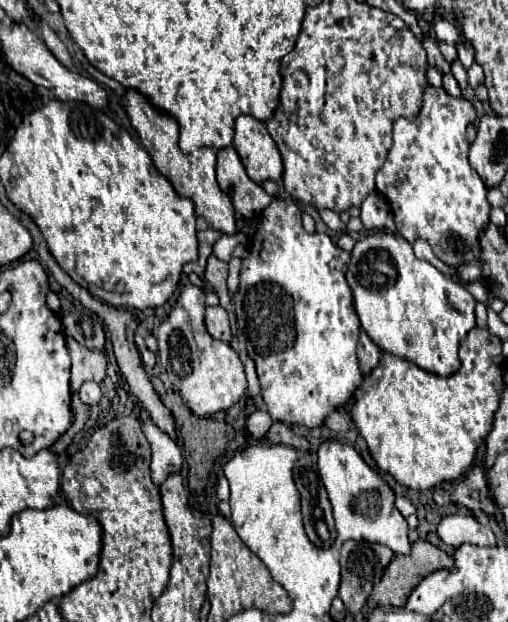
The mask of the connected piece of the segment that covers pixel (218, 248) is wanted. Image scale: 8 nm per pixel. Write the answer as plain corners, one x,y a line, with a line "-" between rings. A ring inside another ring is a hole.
222,236
216,244
214,244
214,256
218,258
218,260
224,260
224,262
228,262
230,258
232,258
232,250
238,246
238,240
236,240
236,236

